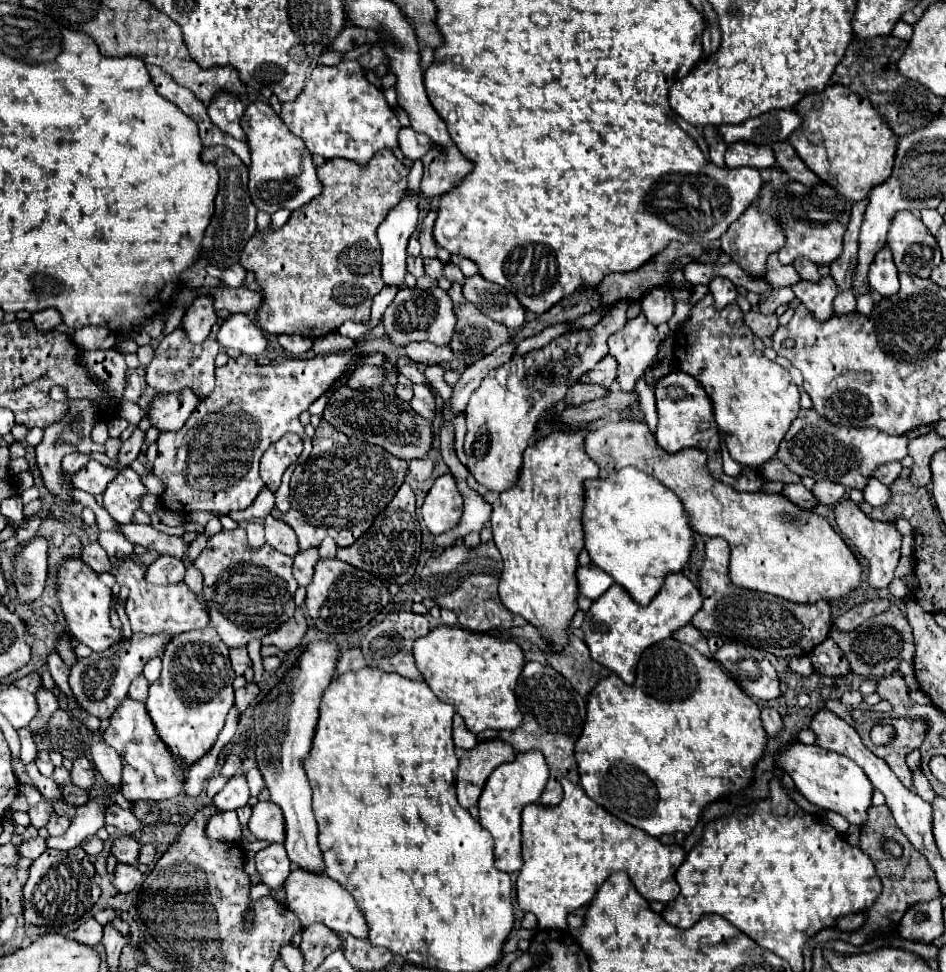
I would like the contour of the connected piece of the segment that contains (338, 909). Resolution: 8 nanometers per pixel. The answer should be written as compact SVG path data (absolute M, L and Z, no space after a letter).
M295 869L295 871L291 871L291 875L285 881L285 893L287 893L287 907L299 917L303 927L307 927L311 923L323 923L337 933L347 933L357 939L367 939L369 927L367 927L353 895L349 895L349 891L345 891L337 881L329 879L327 875L313 875L313 873Z

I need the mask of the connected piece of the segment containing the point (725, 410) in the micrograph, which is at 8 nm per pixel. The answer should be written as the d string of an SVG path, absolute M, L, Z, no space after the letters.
M707 293L699 303L695 303L695 305L691 307L691 317L689 317L681 327L679 327L677 341L675 341L675 361L677 361L679 371L693 375L693 377L701 383L701 387L705 389L705 393L709 395L709 399L713 401L713 415L715 415L715 423L717 423L719 431L725 435L725 445L727 445L727 449L729 449L729 453L731 453L733 461L737 461L737 463L741 463L741 465L749 465L749 467L755 467L755 469L757 469L757 467L761 467L765 461L769 461L769 459L773 459L773 457L775 457L775 453L777 453L777 447L779 447L781 439L785 437L785 433L787 433L789 425L793 423L793 419L795 419L795 417L797 417L797 413L799 413L799 389L797 389L797 385L793 383L793 379L791 379L791 375L789 375L789 371L787 371L787 369L779 367L775 361L769 361L769 359L767 359L767 357L765 357L757 347L755 347L755 337L753 337L751 329L745 325L745 321L743 321L743 313L741 313L741 309L737 307L737 303L729 305L729 307L723 307L723 309L719 311L719 309L715 309L715 305L713 305L713 297L711 297L711 293Z

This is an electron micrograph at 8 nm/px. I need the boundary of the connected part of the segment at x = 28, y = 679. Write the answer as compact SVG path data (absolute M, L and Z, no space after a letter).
M29 673L29 675L21 677L21 679L17 679L13 685L19 687L19 689L25 689L25 691L35 693L41 687L41 677L39 677L39 673Z

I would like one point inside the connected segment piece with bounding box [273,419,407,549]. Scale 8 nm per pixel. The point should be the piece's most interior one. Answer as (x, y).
(344, 485)

